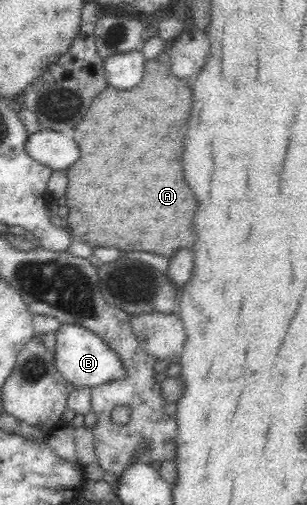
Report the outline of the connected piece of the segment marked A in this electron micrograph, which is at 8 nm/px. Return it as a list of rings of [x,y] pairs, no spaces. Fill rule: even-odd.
[[[164,53],[153,59],[148,59],[144,62],[144,75],[142,75],[142,81],[134,87],[134,105],[132,103],[124,103],[128,97],[122,97],[118,95],[118,89],[112,88],[108,85],[107,89],[101,91],[100,94],[96,94],[91,101],[91,106],[84,114],[84,117],[74,126],[74,139],[80,147],[80,159],[66,170],[68,178],[67,190],[64,195],[64,205],[69,209],[69,216],[66,221],[67,227],[72,230],[72,233],[76,235],[77,239],[90,243],[92,247],[116,247],[120,251],[148,251],[148,253],[156,253],[156,255],[172,255],[178,247],[190,247],[192,241],[196,239],[194,237],[194,225],[192,225],[192,217],[196,213],[196,199],[194,199],[194,193],[192,189],[188,187],[186,179],[184,179],[184,173],[182,173],[182,151],[184,151],[184,135],[186,135],[186,123],[188,123],[188,117],[190,117],[190,111],[192,111],[192,91],[190,91],[190,85],[188,81],[182,81],[182,79],[174,79],[170,75],[171,57],[169,53]],[[92,115],[110,115],[114,119],[114,115],[120,115],[118,119],[120,121],[98,121],[98,119],[104,119],[104,117],[96,117],[92,119]]]

